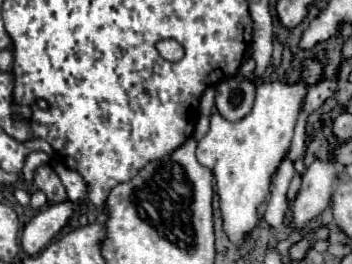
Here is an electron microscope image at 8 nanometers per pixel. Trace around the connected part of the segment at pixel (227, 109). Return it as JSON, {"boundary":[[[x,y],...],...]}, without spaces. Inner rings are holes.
{"boundary":[[[234,77],[218,83],[216,109],[228,121],[246,117],[254,103],[254,85],[250,81],[236,81]]]}

